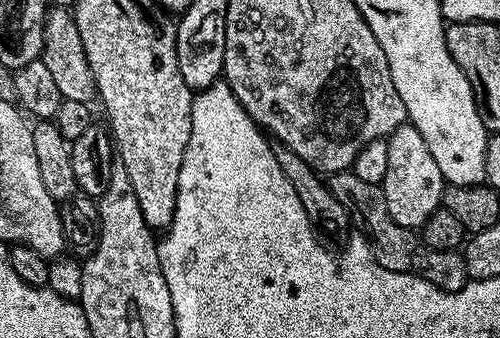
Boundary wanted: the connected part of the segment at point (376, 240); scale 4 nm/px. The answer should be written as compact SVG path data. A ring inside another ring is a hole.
M350 171L329 174L328 184L332 195L344 203L353 228L366 238L373 251L375 259L388 271L411 273L424 279L429 285L440 287L446 293L460 292L466 282L471 280L466 270L466 259L458 251L436 251L423 243L421 236L415 230L400 227L386 214L386 204L381 185L367 183Z

